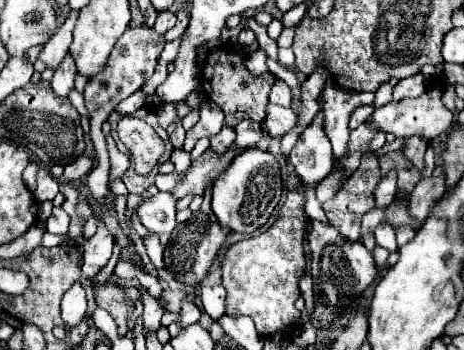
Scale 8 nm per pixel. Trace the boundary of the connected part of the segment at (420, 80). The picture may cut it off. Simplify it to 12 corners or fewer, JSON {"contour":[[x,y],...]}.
{"contour":[[422,74],[394,86],[394,100],[416,98],[426,92]]}

